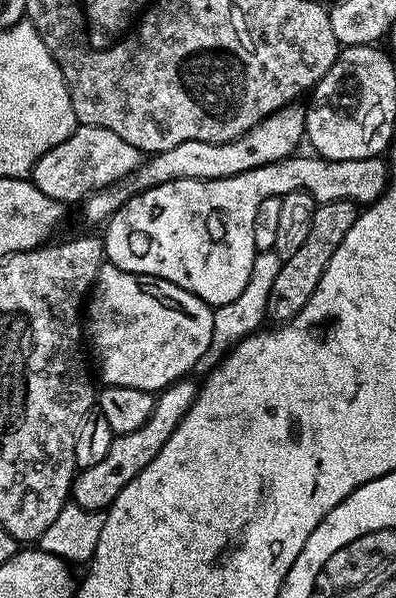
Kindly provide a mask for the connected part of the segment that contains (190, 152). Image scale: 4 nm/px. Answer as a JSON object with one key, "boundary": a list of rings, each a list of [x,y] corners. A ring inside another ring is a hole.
{"boundary":[[[290,105],[271,113],[246,135],[240,135],[233,143],[208,143],[207,141],[183,141],[175,149],[150,154],[126,179],[104,187],[84,200],[85,219],[89,223],[104,224],[138,191],[146,191],[155,185],[163,185],[172,179],[222,179],[286,159],[298,150],[305,139],[305,107]]]}

